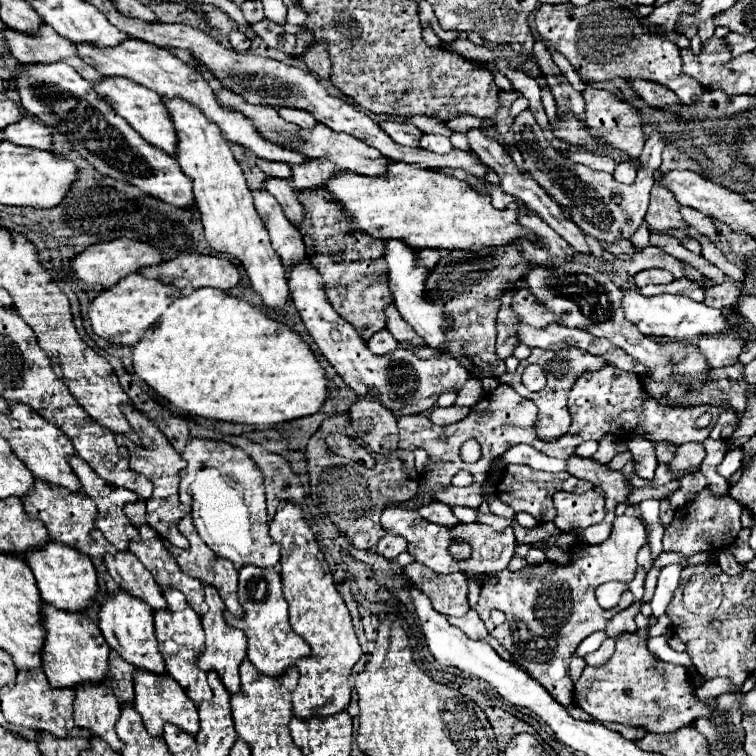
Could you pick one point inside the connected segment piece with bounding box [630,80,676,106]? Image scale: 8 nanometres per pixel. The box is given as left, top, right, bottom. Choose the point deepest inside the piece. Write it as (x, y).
(654, 94)

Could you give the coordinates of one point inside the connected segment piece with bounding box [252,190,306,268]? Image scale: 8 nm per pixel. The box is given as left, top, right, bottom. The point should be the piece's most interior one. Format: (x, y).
(286, 240)

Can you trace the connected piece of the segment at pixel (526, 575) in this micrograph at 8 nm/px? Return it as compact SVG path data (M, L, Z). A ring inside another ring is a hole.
M616 516L614 518L614 526L612 526L612 534L610 538L600 544L600 546L590 546L590 544L580 544L580 546L574 546L574 550L578 550L578 560L572 560L570 566L558 566L554 562L544 562L544 564L538 564L538 566L526 566L522 568L520 572L508 572L508 570L502 570L498 572L498 584L484 584L482 586L482 592L480 592L480 600L478 600L478 606L476 606L476 612L478 616L484 620L488 632L508 650L512 652L512 656L516 658L518 664L522 664L520 668L524 672L528 672L534 680L538 680L552 696L556 702L560 702L562 706L568 706L572 704L572 680L568 676L568 664L570 664L570 658L576 650L576 646L586 638L590 636L592 632L598 632L598 630L604 630L606 624L610 622L610 618L622 610L626 610L632 602L634 602L634 596L630 590L626 590L622 594L622 600L610 608L610 610L604 610L596 604L596 598L594 598L594 588L602 582L610 582L610 580L618 580L618 582L630 582L636 574L636 554L638 550L644 546L644 524L636 518L636 516ZM490 610L502 610L506 614L506 622L502 626L494 626L490 622Z

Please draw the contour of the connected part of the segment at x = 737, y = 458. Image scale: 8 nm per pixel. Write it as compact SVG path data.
M736 448L736 450L730 450L728 456L722 460L720 472L724 472L726 480L730 480L730 476L736 472L736 468L742 468L742 458L744 458L744 450Z

